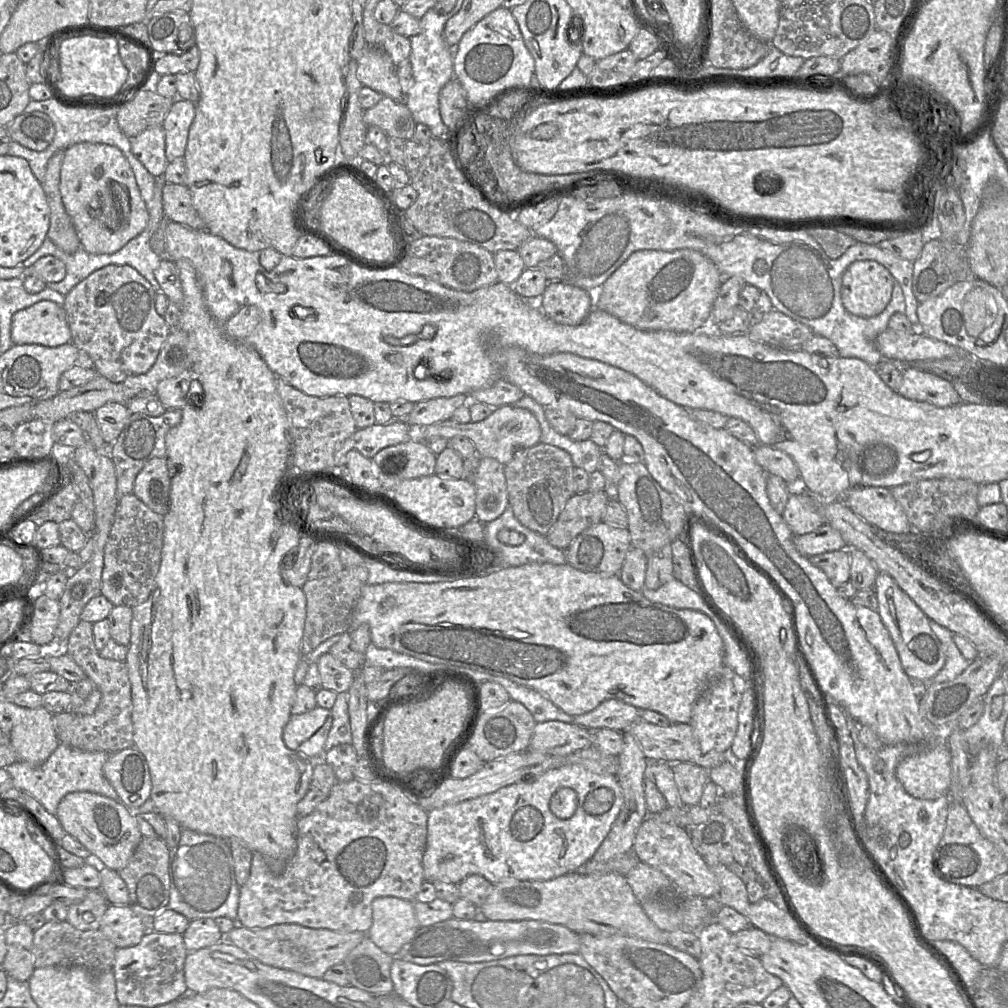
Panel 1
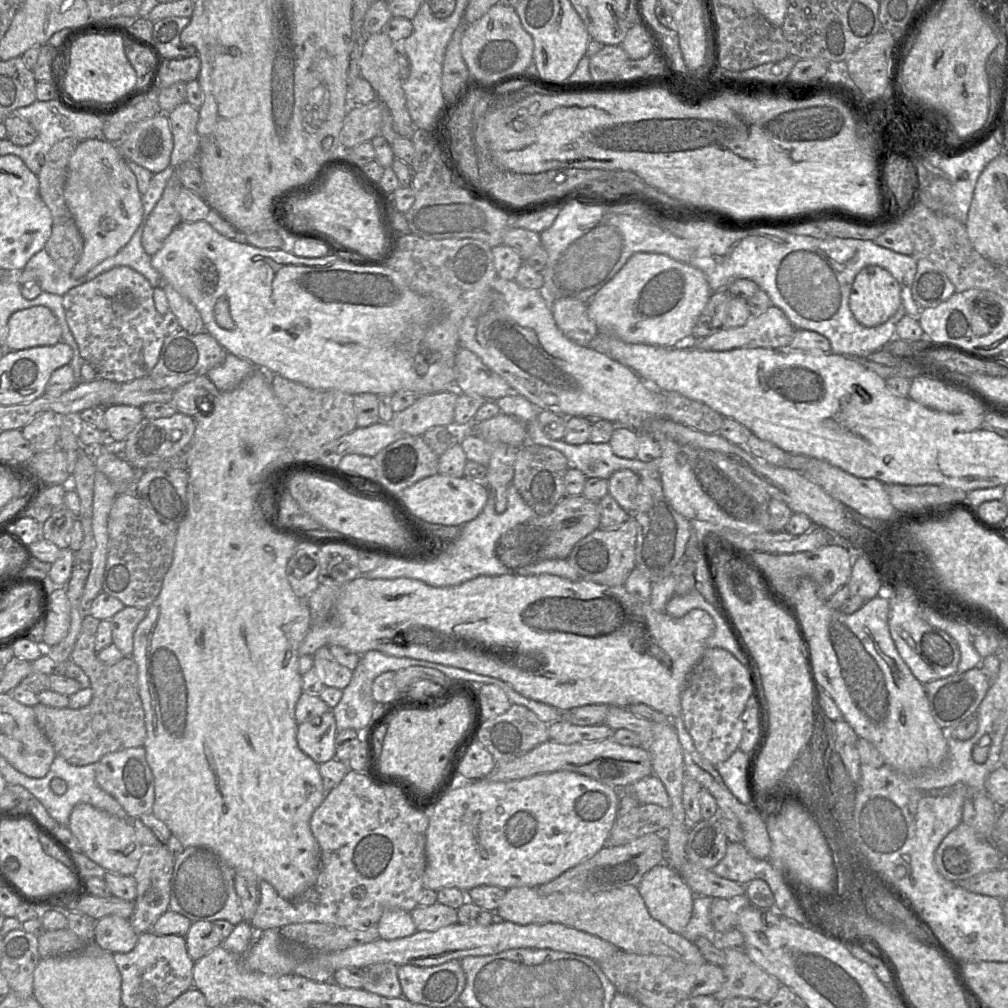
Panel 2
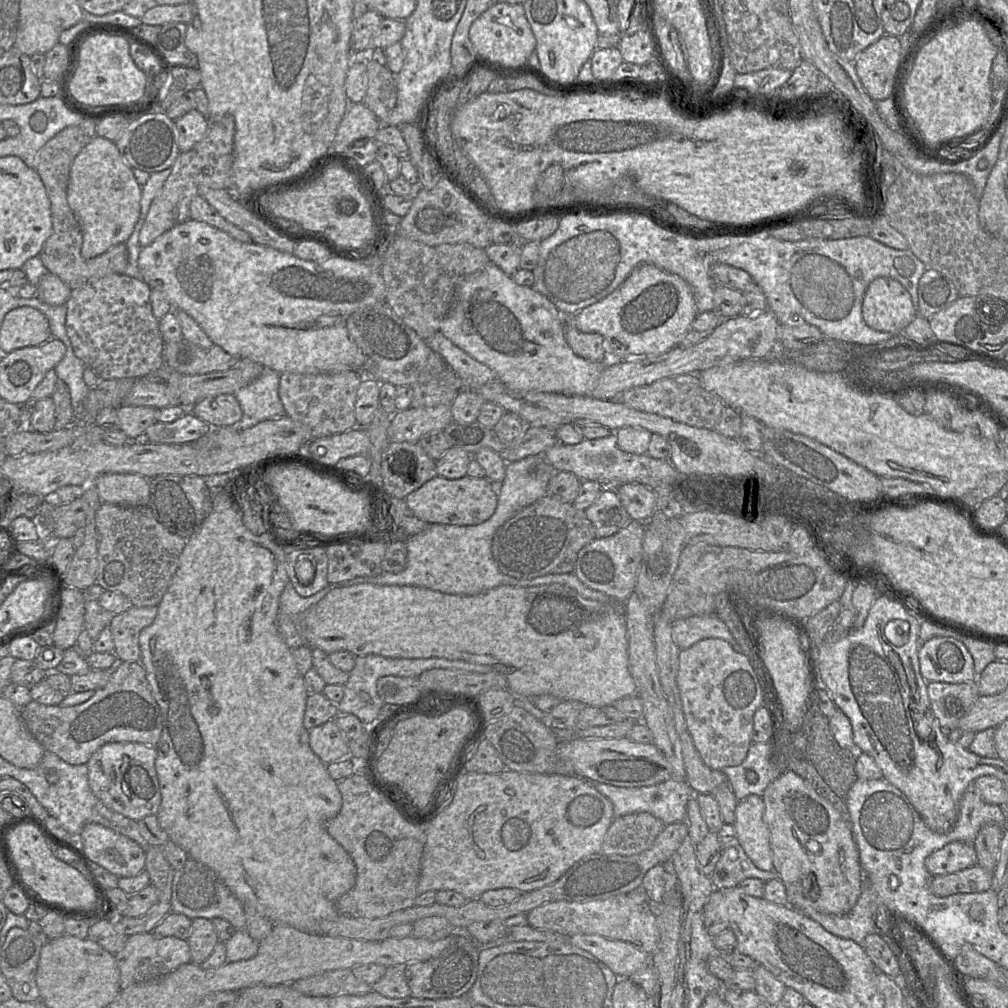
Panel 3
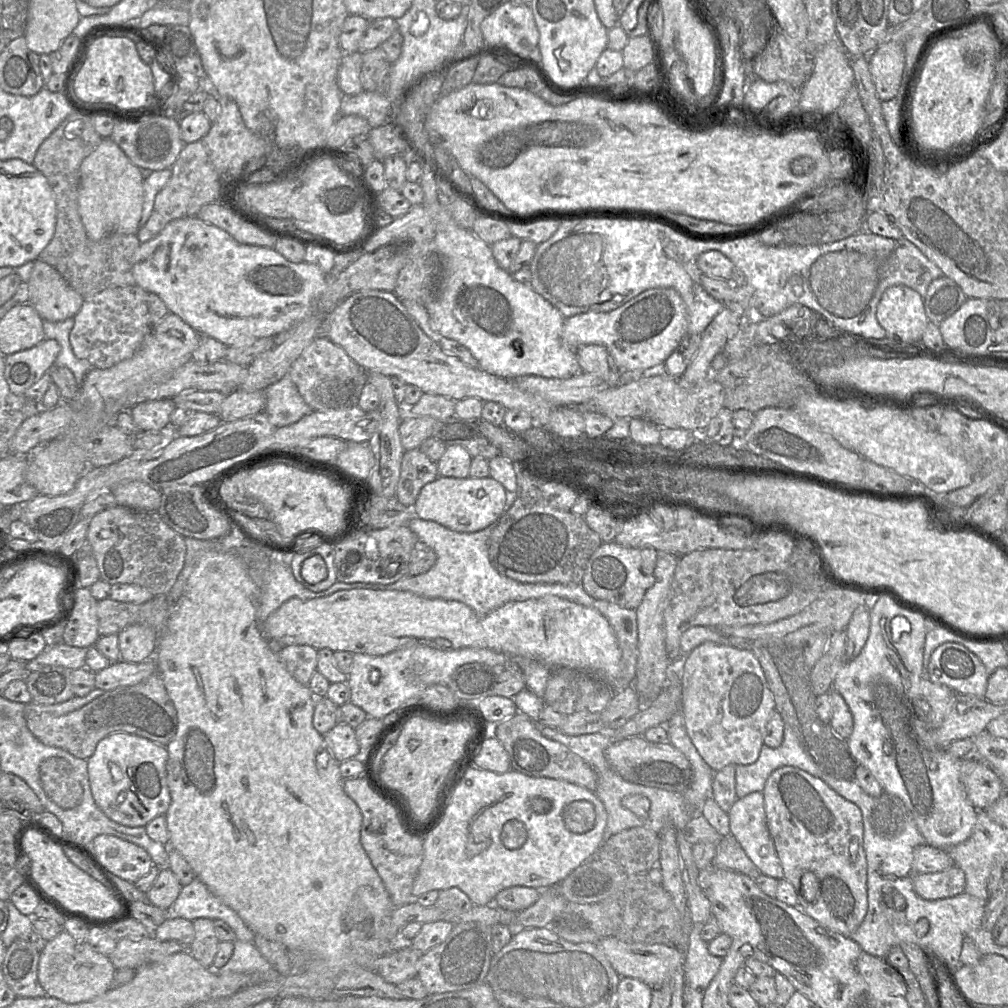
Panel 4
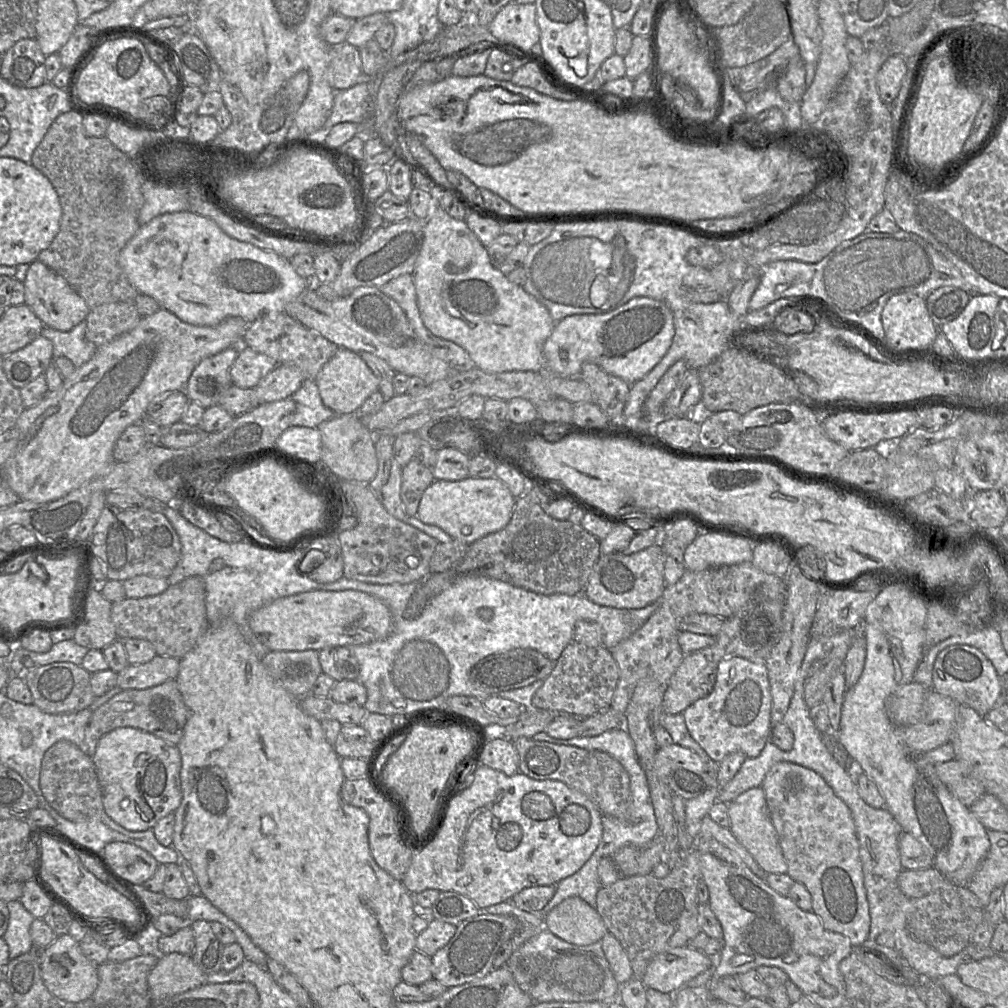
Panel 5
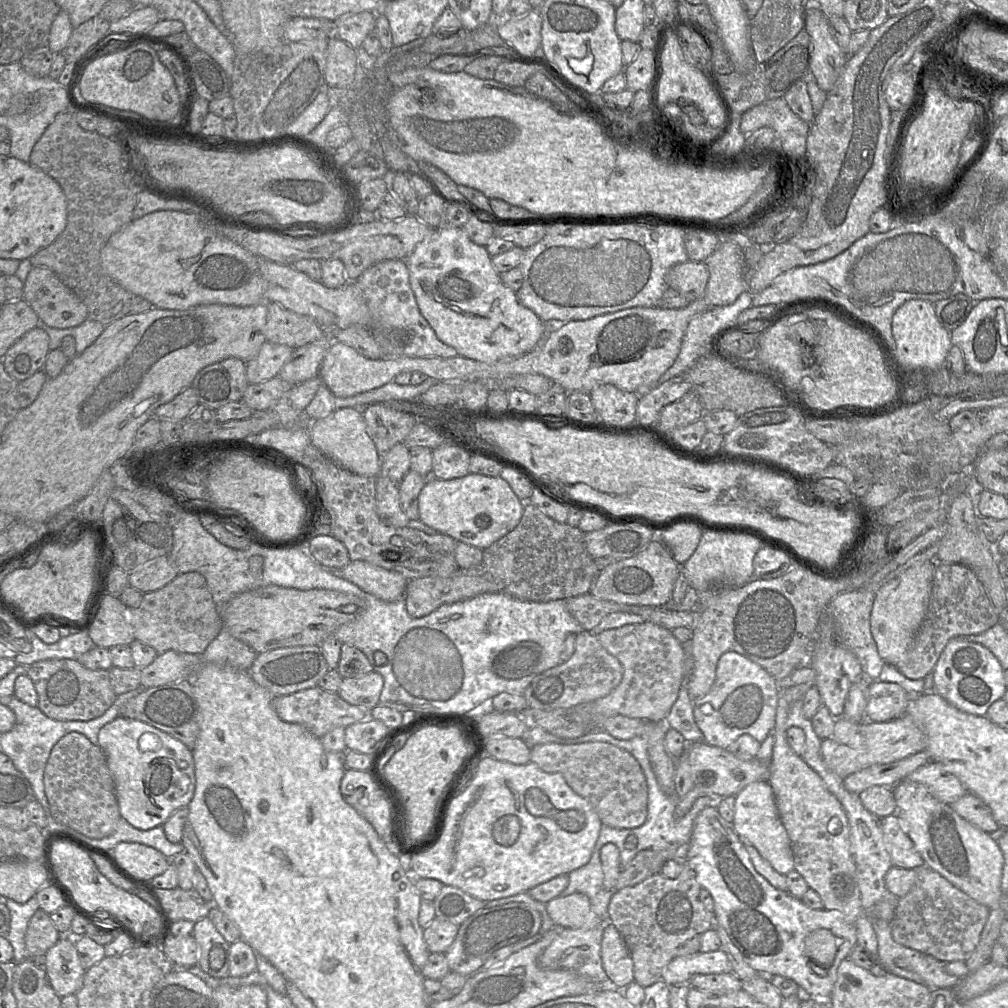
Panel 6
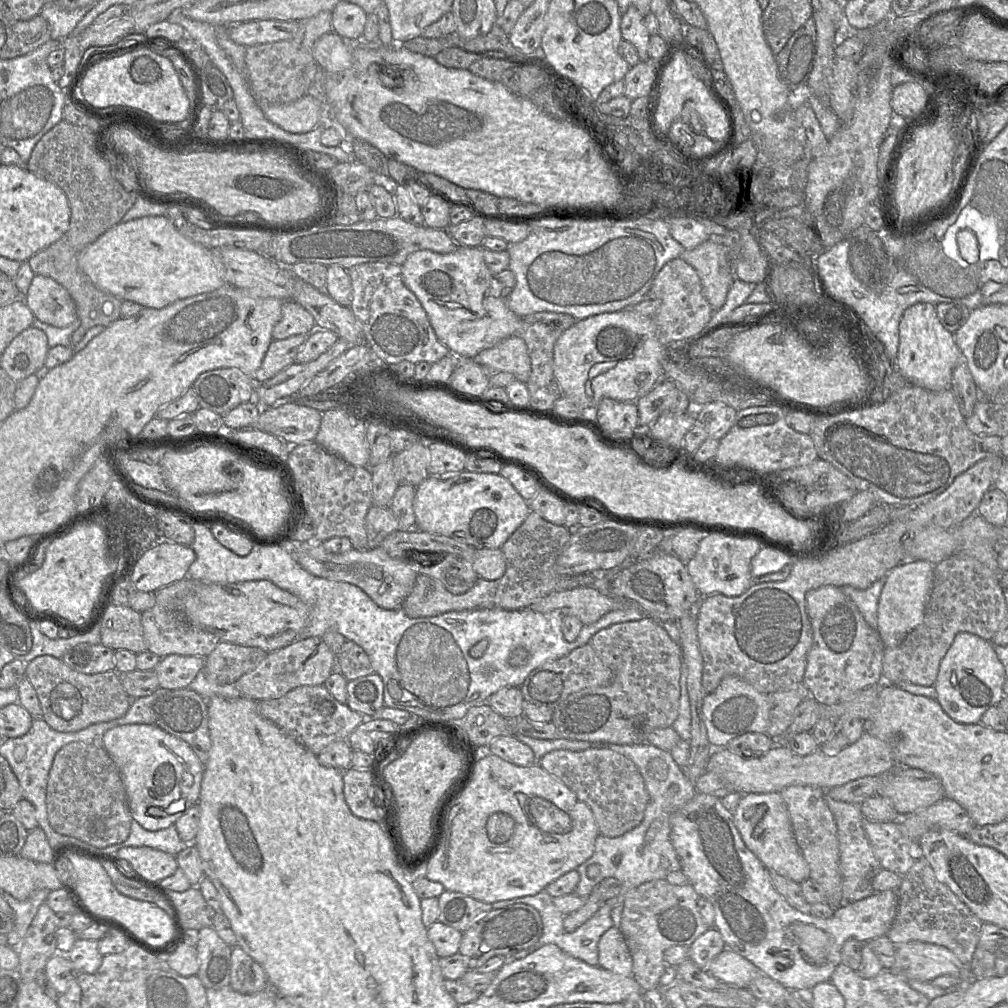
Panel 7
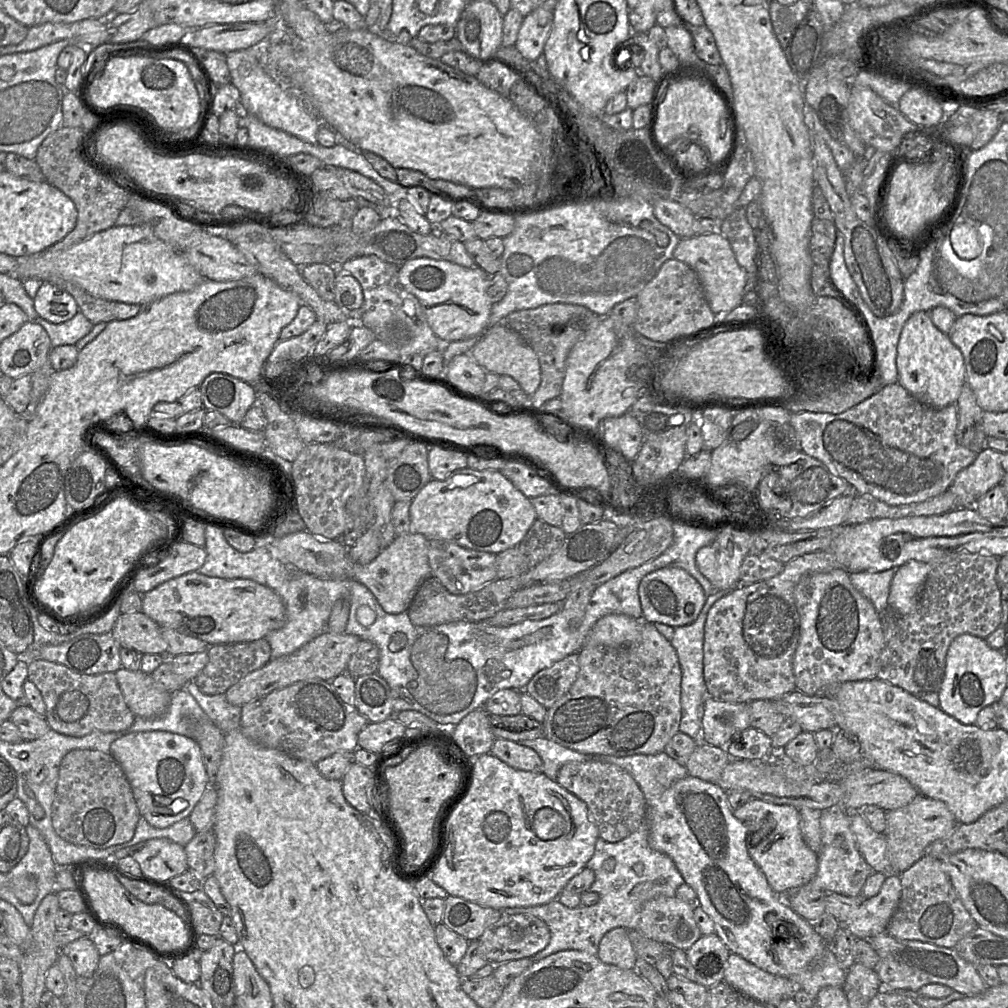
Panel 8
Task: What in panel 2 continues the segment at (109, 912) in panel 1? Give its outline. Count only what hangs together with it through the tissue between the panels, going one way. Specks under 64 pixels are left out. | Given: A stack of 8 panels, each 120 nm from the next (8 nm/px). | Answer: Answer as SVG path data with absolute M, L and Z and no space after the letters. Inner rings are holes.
M109 915L97 921L94 941L111 953L128 953L136 946L138 936L128 919Z

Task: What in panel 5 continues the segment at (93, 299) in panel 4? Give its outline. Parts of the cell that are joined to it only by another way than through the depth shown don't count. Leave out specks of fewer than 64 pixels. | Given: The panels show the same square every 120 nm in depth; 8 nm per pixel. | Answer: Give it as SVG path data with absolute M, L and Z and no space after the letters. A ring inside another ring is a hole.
M111 302L91 308L85 321L85 337L97 347L130 331L141 316L135 302Z

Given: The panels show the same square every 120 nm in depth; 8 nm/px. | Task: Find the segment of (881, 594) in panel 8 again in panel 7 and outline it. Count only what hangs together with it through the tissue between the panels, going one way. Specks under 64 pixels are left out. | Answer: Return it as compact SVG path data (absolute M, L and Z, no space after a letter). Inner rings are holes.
M883 577L867 589L859 590L851 586L840 588L857 606L865 622L874 630L877 630L878 601L885 582L886 577Z

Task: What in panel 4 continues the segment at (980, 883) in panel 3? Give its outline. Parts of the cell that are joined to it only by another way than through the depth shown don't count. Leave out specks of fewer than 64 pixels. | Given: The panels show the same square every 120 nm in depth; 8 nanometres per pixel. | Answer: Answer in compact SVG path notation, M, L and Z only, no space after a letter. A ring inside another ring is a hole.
M955 865L940 872L917 873L913 879L914 891L925 900L950 898L963 893L965 887L965 874Z

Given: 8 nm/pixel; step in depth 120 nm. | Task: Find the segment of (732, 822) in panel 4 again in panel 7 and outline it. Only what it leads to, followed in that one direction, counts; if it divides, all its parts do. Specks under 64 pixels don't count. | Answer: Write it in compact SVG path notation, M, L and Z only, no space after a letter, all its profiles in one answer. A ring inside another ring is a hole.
M747 793L742 795L733 814L733 822L746 847L769 872L777 873L796 883L809 879L809 865L797 845L787 806L780 793Z

